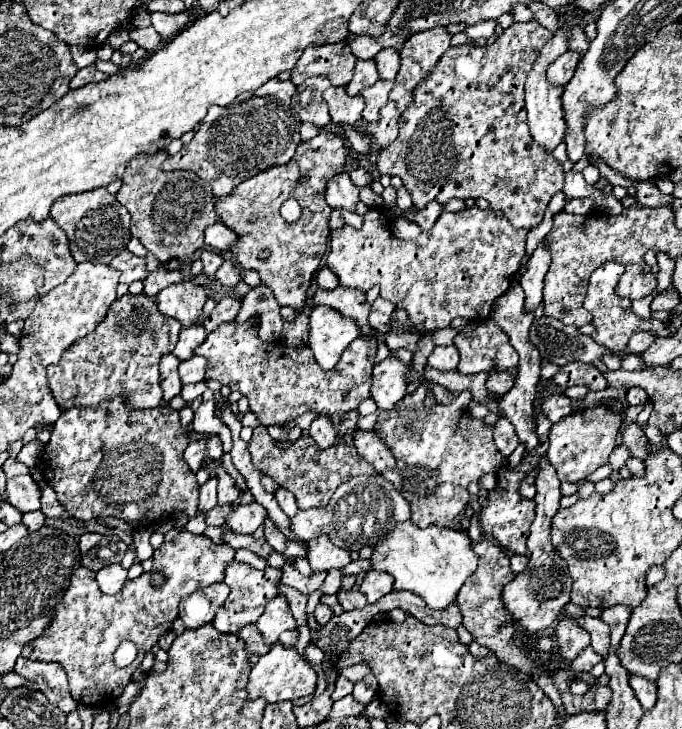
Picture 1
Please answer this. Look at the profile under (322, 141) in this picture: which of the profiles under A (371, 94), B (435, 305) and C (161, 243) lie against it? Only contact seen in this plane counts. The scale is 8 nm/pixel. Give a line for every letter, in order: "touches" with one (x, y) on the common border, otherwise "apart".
A: apart
B: touches (327, 246)
C: touches (214, 210)

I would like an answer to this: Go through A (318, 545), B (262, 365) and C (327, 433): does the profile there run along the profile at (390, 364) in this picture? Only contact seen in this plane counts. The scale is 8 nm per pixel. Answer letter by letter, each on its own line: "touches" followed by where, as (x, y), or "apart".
A: apart
B: touches (371, 380)
C: apart

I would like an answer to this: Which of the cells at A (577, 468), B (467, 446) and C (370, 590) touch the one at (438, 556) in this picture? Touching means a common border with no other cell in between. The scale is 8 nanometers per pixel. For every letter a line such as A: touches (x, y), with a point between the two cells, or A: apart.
A: apart
B: touches (428, 526)
C: touches (386, 573)

